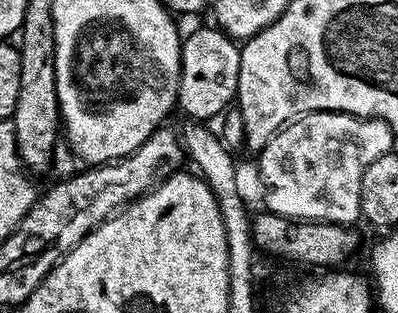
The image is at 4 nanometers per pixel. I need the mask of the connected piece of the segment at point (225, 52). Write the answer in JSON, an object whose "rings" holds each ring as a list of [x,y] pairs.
{"rings":[[[215,25],[200,27],[183,36],[180,45],[180,84],[178,85],[178,97],[176,102],[179,110],[188,114],[192,121],[212,121],[215,115],[220,115],[228,106],[233,106],[238,89],[238,69],[240,68],[240,47],[237,40],[227,35]]]}

